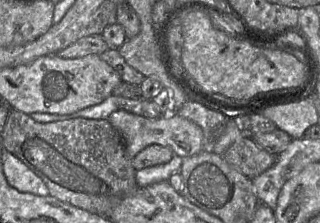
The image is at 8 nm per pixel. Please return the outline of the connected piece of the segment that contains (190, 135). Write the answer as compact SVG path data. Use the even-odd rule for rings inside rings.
M117 110L110 114L108 120L120 132L126 154L131 159L152 144L170 147L175 155L182 158L196 155L206 148L202 128L196 123L181 117L176 112L163 113L157 118L146 118L125 110Z

